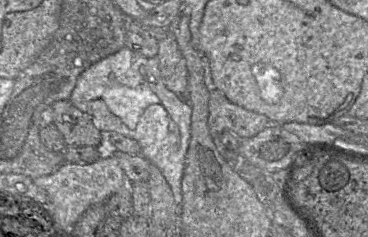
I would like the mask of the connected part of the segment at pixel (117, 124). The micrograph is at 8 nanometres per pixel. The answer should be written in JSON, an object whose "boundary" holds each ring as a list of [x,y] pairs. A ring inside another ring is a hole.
{"boundary":[[[123,47],[116,53],[105,57],[104,59],[94,63],[88,69],[84,70],[77,79],[76,85],[71,93],[69,101],[80,111],[83,113],[88,114],[94,126],[103,134],[111,134],[111,133],[118,133],[124,135],[126,137],[132,138],[138,142],[141,148],[141,155],[147,159],[150,163],[154,164],[158,167],[158,169],[163,174],[164,178],[166,179],[167,183],[169,184],[175,203],[179,206],[179,218],[180,218],[180,206],[182,203],[182,178],[184,172],[184,164],[185,164],[185,157],[189,147],[190,138],[191,138],[191,106],[189,103],[184,103],[178,99],[178,97],[171,92],[164,84],[160,69],[159,69],[159,62],[156,57],[153,58],[146,58],[139,53],[128,49],[127,47]]]}

